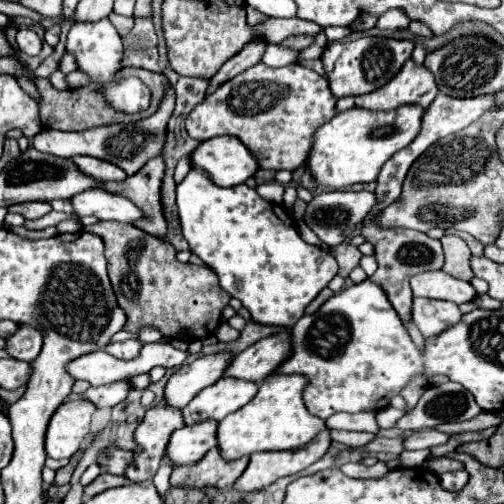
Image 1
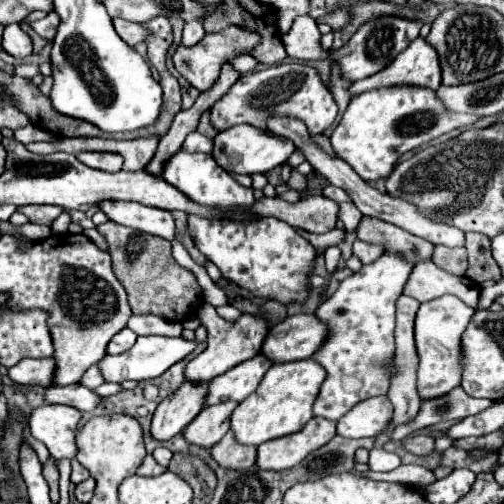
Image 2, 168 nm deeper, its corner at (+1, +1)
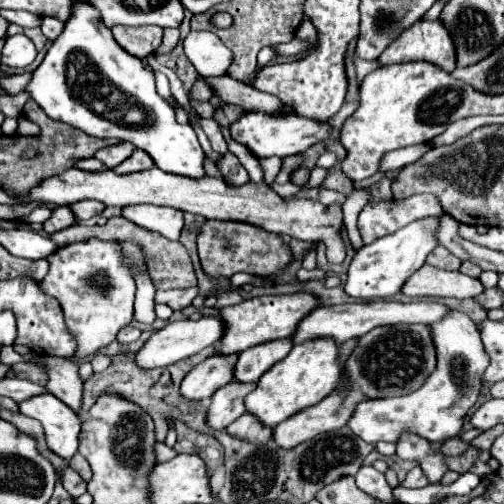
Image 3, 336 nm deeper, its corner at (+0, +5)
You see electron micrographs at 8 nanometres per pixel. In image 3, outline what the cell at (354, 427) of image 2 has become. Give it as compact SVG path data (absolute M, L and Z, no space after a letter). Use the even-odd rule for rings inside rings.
M449 309L447 315L431 323L429 329L437 351L435 371L417 391L405 397L365 399L357 403L347 427L363 441L397 441L401 431L413 431L437 443L459 435L463 427L463 417L479 397L479 375L483 375L483 371L487 369L487 353L483 351L477 325L463 311Z

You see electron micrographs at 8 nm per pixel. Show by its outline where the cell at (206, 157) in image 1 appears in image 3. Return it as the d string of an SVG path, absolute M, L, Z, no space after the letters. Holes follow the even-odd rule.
M291 111L291 115L245 113L239 121L229 125L229 133L231 133L231 139L235 139L237 143L243 143L251 151L251 155L255 155L257 159L265 159L265 157L283 159L283 157L297 155L297 153L305 151L307 147L311 147L313 143L329 137L331 129L327 123L317 123L317 121L311 121L311 119L301 117L295 111Z

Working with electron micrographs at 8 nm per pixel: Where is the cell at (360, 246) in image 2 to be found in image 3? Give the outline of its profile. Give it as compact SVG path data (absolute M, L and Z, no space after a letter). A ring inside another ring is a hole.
M413 195L409 199L397 201L383 201L377 205L363 207L359 213L359 233L363 237L363 243L373 243L379 237L391 235L411 221L429 217L429 215L441 215L443 209L439 207L439 201L433 195Z

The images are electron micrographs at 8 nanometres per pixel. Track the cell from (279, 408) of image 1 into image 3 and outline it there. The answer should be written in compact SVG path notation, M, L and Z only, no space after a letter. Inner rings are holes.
M313 339L303 345L293 345L289 355L275 363L257 383L257 389L245 397L245 409L265 427L277 427L295 413L313 407L327 397L339 381L337 343L331 339Z

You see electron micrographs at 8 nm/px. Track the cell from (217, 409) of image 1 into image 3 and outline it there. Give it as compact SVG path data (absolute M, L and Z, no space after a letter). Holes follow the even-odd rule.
M275 339L271 343L261 343L259 347L243 351L235 363L233 379L239 383L257 383L267 369L271 369L291 351L291 347L291 339Z

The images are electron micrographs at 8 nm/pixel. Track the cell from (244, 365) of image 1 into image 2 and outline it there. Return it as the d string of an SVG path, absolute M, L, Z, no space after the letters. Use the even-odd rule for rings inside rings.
M292 315L276 323L264 345L262 355L274 363L288 363L312 357L326 343L326 323L316 315Z

